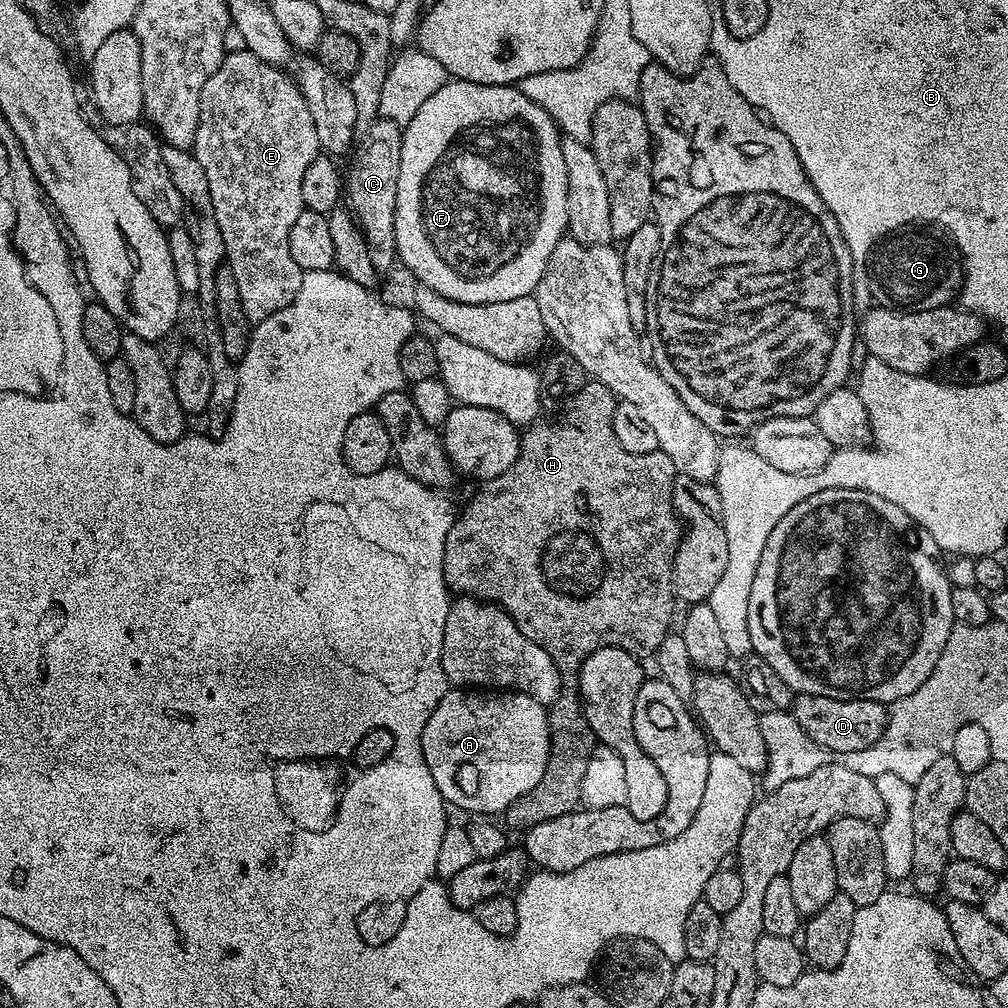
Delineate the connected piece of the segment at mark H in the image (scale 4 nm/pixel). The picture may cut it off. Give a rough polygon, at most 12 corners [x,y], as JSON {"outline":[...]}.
{"outline":[[589,379],[446,534],[449,593],[500,605],[560,697],[527,830],[581,807],[580,667],[673,627],[664,452]]}

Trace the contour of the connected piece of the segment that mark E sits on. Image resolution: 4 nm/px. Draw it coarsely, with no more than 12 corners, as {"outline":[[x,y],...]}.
{"outline":[[229,51],[202,86],[206,170],[246,318],[290,306],[322,149],[285,69]]}

